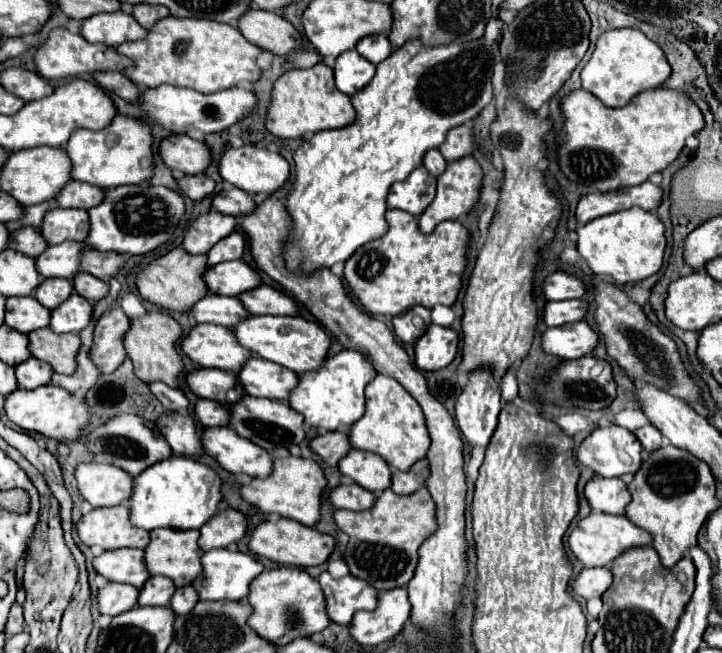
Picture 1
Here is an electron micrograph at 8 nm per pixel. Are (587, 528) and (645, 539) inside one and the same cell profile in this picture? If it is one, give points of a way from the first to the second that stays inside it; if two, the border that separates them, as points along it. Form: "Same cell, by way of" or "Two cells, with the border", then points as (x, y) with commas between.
Same cell, by way of (609, 528)

